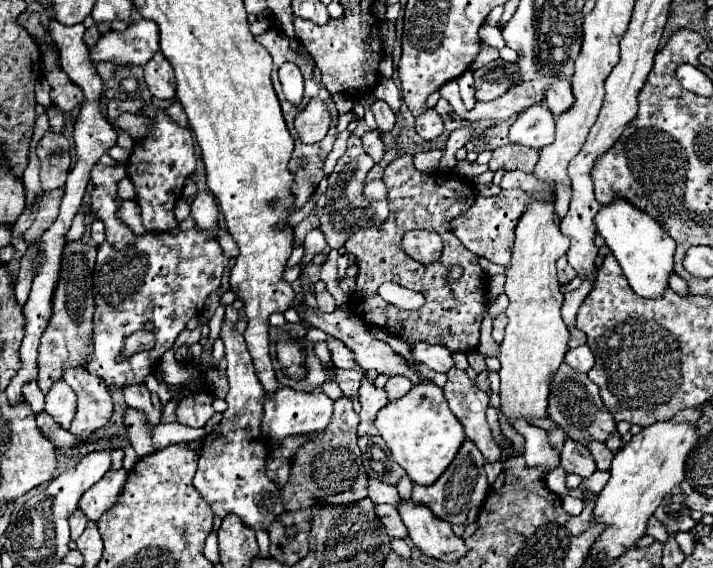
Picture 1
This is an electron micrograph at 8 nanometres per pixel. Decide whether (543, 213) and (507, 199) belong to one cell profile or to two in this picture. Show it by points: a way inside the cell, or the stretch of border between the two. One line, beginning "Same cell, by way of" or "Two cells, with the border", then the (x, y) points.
Two cells, with the border (507, 269), (512, 261), (517, 221), (520, 221), (525, 209), (529, 206), (529, 201), (539, 200), (547, 202), (553, 200)

